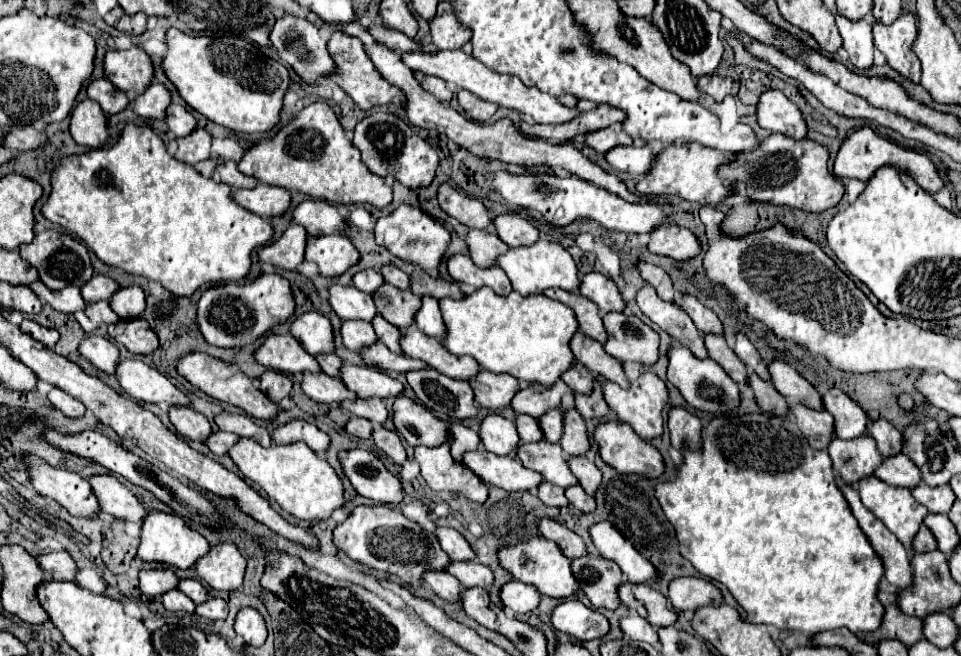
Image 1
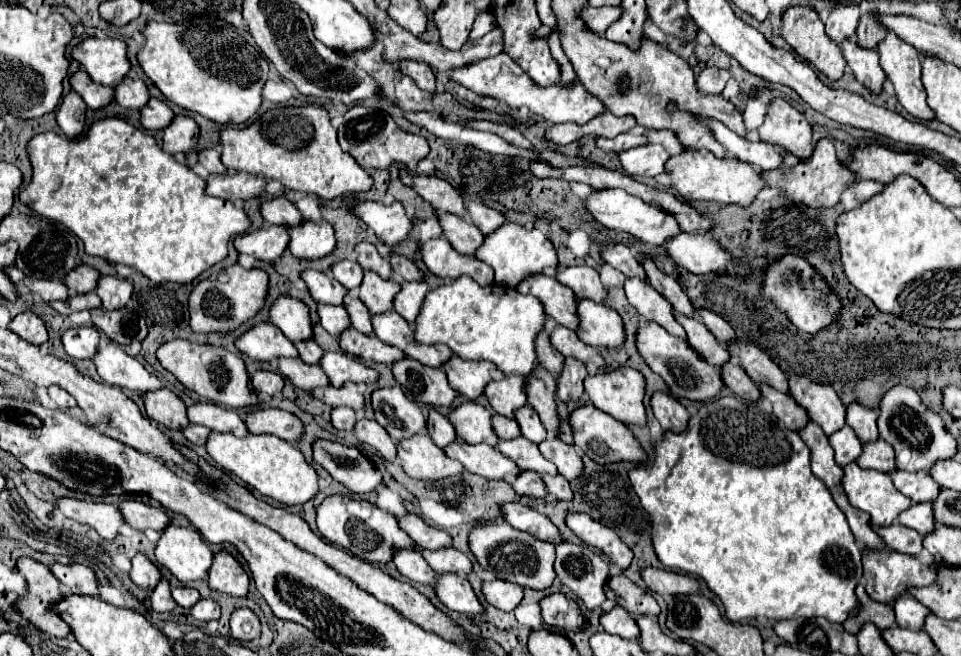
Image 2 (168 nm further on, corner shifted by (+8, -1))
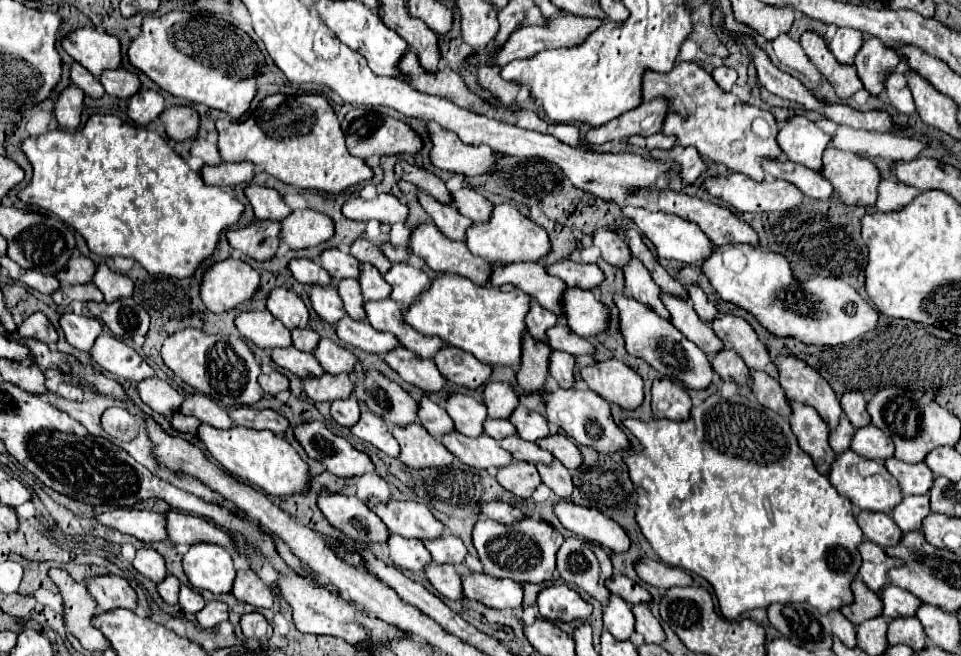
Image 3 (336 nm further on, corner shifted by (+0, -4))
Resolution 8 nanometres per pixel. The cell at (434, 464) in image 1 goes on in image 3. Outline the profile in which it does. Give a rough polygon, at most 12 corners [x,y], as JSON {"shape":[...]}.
{"shape":[[420,422],[392,426],[400,460],[448,466],[454,456]]}

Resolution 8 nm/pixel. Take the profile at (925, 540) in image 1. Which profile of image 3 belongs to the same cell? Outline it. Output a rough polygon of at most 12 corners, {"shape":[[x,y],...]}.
{"shape":[[862,510],[858,526],[882,548],[898,544],[902,532],[882,512]]}

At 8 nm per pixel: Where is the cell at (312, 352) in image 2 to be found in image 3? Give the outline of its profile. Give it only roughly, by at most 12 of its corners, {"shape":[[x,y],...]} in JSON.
{"shape":[[310,328],[292,330],[292,344],[314,352],[320,336]]}

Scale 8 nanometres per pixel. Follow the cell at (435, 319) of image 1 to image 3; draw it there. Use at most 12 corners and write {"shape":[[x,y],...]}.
{"shape":[[408,262],[392,264],[384,280],[390,298],[404,308],[430,284],[426,272]]}

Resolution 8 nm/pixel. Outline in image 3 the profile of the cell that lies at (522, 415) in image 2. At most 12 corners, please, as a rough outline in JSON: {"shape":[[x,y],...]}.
{"shape":[[516,406],[508,420],[518,436],[536,442],[548,436],[548,422],[534,410]]}

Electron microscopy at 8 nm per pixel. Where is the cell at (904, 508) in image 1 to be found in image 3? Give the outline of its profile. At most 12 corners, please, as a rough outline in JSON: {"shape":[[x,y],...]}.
{"shape":[[836,456],[834,488],[862,510],[890,514],[900,484],[876,460]]}

